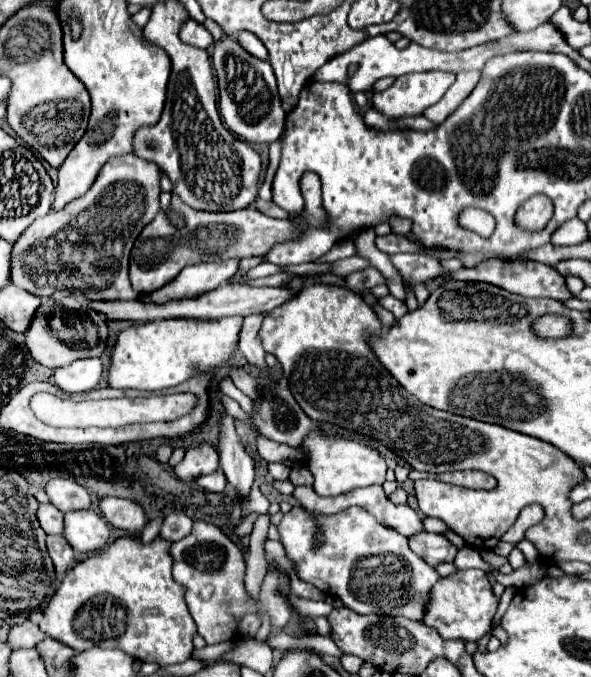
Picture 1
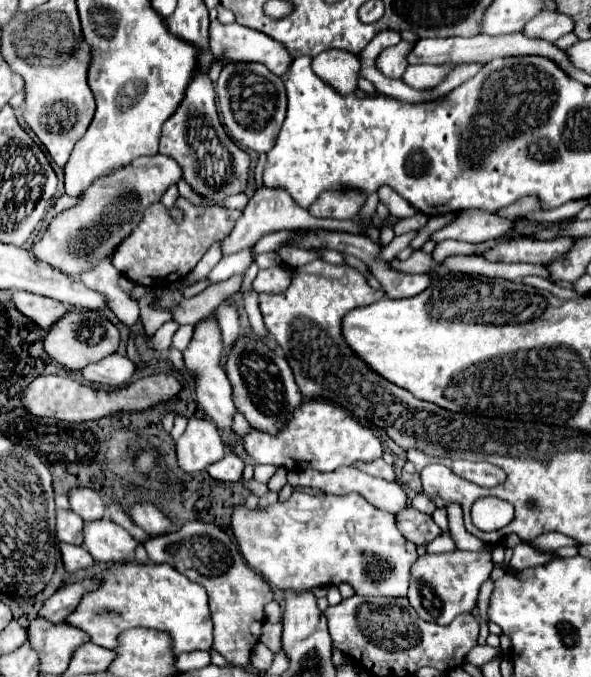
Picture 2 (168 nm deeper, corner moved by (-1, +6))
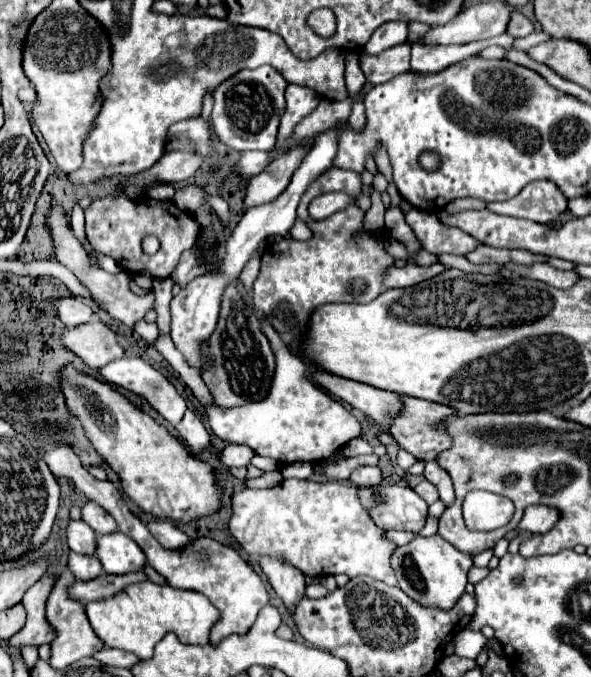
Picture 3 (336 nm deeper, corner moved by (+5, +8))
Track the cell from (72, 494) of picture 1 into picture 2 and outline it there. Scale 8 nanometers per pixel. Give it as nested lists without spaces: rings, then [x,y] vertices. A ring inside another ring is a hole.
[[[73,488],[69,492],[69,502],[71,502],[73,512],[77,512],[85,522],[105,518],[103,500],[91,488]]]

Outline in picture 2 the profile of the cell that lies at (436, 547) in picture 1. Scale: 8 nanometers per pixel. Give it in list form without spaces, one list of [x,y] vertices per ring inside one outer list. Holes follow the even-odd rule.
[[[405,506],[403,510],[399,510],[395,520],[397,520],[397,528],[401,530],[401,534],[413,544],[429,544],[435,536],[441,534],[441,528],[433,522],[433,518],[429,514],[415,510],[413,506]],[[423,524],[427,524],[425,534],[421,532]]]

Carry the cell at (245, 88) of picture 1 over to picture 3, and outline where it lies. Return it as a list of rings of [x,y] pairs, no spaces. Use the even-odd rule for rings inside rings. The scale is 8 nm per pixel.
[[[261,66],[255,70],[241,70],[235,76],[227,78],[225,82],[221,82],[215,92],[213,92],[213,132],[217,134],[217,138],[239,150],[265,150],[269,152],[275,146],[275,136],[277,136],[277,128],[279,128],[279,120],[283,116],[285,110],[285,92],[287,82],[283,80],[283,76],[271,68],[271,66]]]

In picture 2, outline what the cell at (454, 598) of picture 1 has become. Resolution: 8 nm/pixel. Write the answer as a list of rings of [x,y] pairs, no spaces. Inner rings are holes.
[[[485,544],[477,552],[453,550],[453,552],[419,556],[411,566],[411,582],[409,582],[409,594],[407,594],[419,618],[447,626],[457,614],[471,612],[473,606],[477,604],[477,594],[481,584],[489,578],[493,570],[491,552],[493,552],[493,546]]]

